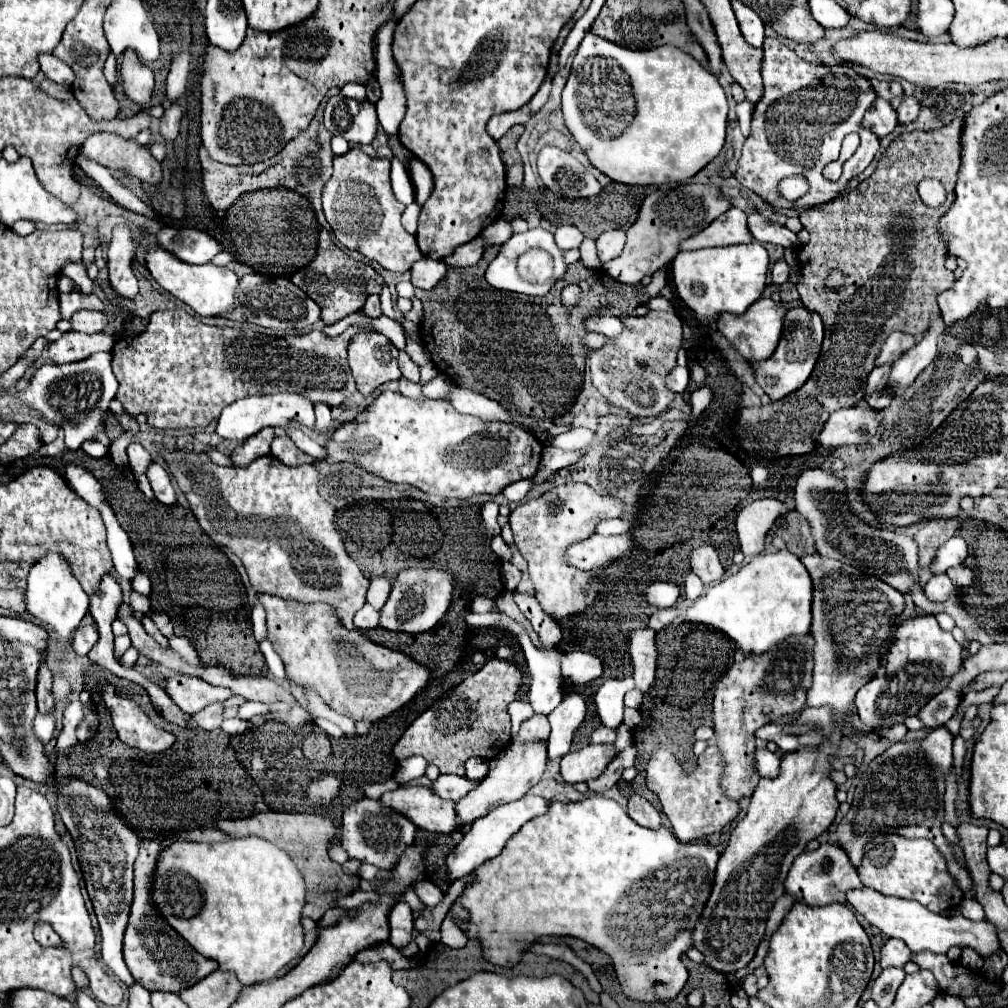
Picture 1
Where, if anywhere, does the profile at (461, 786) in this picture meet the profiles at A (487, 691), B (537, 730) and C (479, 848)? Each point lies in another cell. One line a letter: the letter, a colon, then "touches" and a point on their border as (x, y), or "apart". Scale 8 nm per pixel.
A: touches (453, 774)
B: apart
C: apart

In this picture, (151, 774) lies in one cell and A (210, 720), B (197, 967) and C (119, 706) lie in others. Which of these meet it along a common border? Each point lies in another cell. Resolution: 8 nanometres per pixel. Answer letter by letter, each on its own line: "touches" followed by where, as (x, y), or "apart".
A: touches (207, 730)
B: touches (154, 839)
C: touches (141, 710)

